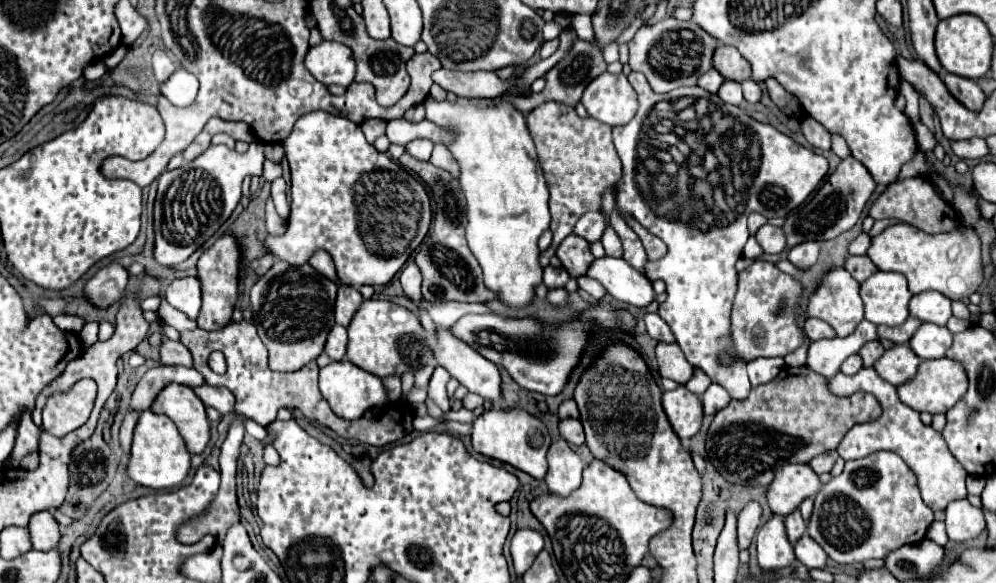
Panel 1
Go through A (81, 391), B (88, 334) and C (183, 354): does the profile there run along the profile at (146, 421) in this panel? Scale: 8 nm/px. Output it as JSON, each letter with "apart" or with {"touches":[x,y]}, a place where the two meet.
{"A":"apart","B":"apart","C":"apart"}

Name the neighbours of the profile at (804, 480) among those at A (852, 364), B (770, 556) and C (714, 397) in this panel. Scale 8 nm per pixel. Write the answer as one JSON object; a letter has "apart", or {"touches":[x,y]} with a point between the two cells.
{"A":"apart","B":{"touches":[778,515]},"C":"apart"}

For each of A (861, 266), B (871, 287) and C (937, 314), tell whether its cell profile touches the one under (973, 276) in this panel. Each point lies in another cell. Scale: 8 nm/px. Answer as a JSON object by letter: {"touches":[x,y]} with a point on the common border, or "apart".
{"A":{"touches":[872,261]},"B":{"touches":[902,274]},"C":{"touches":[934,290]}}

